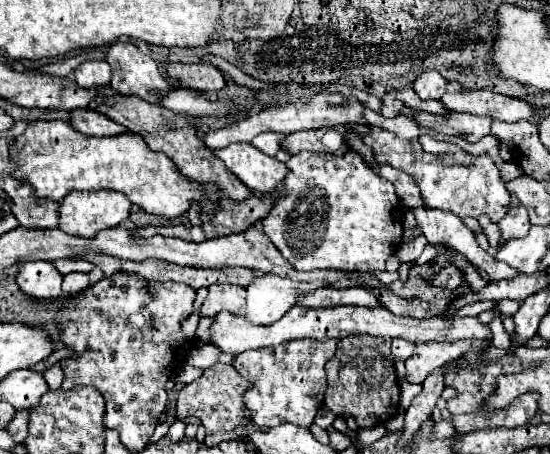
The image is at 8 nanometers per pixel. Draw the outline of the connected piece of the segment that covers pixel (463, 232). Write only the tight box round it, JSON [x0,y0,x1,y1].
[413,208,521,282]

